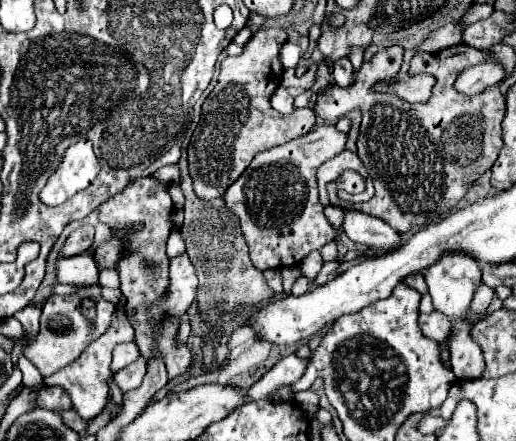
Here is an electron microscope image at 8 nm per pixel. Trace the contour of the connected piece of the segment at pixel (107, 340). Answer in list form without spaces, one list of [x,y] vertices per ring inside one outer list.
[[[118,310],[114,314],[112,326],[106,330],[106,334],[102,334],[98,340],[94,340],[78,360],[74,360],[72,364],[68,364],[66,368],[58,370],[56,374],[44,378],[46,386],[62,386],[74,404],[74,410],[84,418],[84,420],[92,420],[98,416],[98,412],[106,406],[108,398],[110,398],[110,382],[114,378],[114,372],[110,370],[110,360],[112,360],[112,348],[118,342],[130,342],[134,340],[134,328],[130,326],[128,318],[122,314],[122,310]]]

